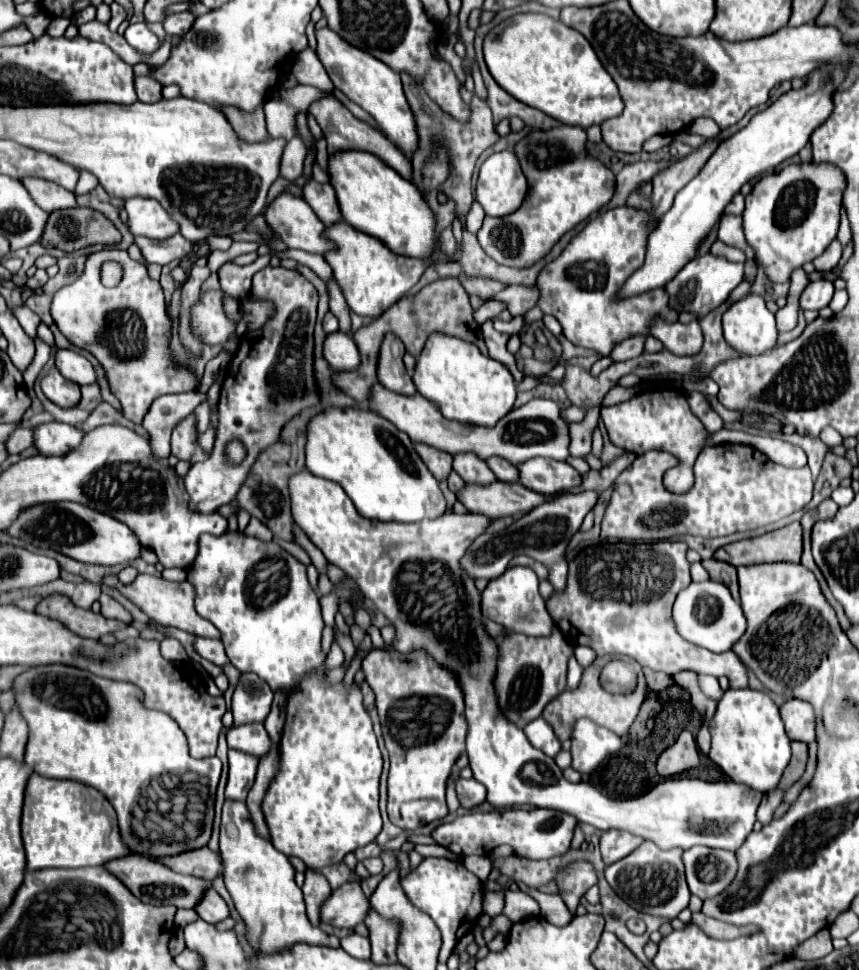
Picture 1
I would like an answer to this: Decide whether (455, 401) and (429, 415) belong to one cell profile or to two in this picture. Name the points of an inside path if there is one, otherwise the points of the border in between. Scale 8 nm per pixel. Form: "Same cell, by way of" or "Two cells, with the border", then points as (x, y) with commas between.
Two cells, with the border (417, 391), (426, 400), (436, 403), (440, 412), (447, 419), (481, 427), (495, 426), (498, 420), (507, 416), (508, 412), (511, 412), (513, 408)

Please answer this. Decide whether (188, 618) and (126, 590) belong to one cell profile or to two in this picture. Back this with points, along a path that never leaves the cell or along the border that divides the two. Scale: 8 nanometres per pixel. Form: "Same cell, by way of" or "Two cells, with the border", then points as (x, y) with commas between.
Same cell, by way of (165, 601)

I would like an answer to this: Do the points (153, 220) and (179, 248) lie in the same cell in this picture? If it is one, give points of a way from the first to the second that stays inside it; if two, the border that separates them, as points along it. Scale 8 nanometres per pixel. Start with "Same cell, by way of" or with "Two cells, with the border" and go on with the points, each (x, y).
Two cells, with the border (135, 237), (141, 236), (151, 238), (154, 240), (166, 240), (166, 238), (172, 237), (174, 236), (174, 234), (179, 233)

